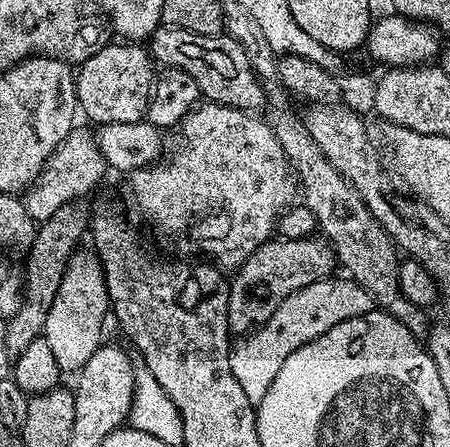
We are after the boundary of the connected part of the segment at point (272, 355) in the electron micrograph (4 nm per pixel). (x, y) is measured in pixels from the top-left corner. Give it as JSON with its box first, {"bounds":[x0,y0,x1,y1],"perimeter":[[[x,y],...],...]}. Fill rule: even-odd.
{"bounds":[230,278,374,404],"perimeter":[[[329,278],[319,280],[294,294],[290,294],[270,314],[270,318],[251,334],[245,335],[240,345],[233,347],[230,352],[230,366],[234,378],[238,378],[242,390],[246,390],[246,398],[250,398],[252,404],[259,404],[262,398],[266,398],[266,390],[270,382],[282,370],[282,362],[294,350],[304,348],[306,342],[326,334],[330,326],[338,326],[338,322],[346,323],[350,318],[371,313],[374,308],[371,294],[351,278],[336,280]]]}

